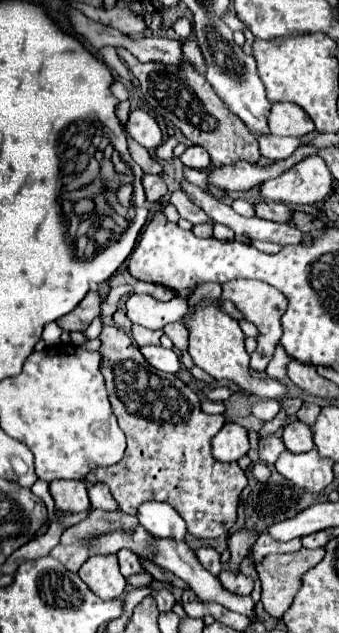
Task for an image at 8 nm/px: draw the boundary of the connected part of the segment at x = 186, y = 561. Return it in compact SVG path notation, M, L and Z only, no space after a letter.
M136 525L134 529L118 529L118 531L112 531L112 533L106 533L106 535L98 535L98 537L90 537L90 543L88 543L88 549L94 553L94 555L108 555L108 553L118 553L120 549L128 549L132 553L136 553L140 559L144 561L150 561L170 573L174 573L176 577L180 577L182 581L186 581L194 593L198 593L200 601L214 601L214 603L220 603L224 605L226 609L232 609L240 615L248 615L248 617L256 617L256 603L252 601L250 595L234 595L230 591L226 591L222 587L222 583L218 581L218 577L214 577L208 569L204 569L198 561L198 557L194 555L194 551L184 543L184 541L174 541L174 539L156 539L152 537L142 525Z

